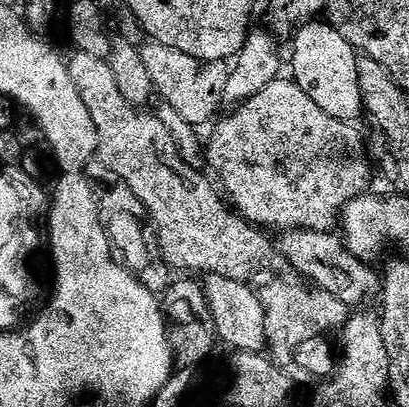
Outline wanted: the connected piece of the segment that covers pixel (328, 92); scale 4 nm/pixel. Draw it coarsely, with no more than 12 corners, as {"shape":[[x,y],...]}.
{"shape":[[326,21],[291,43],[290,78],[329,117],[364,110],[355,48]]}

